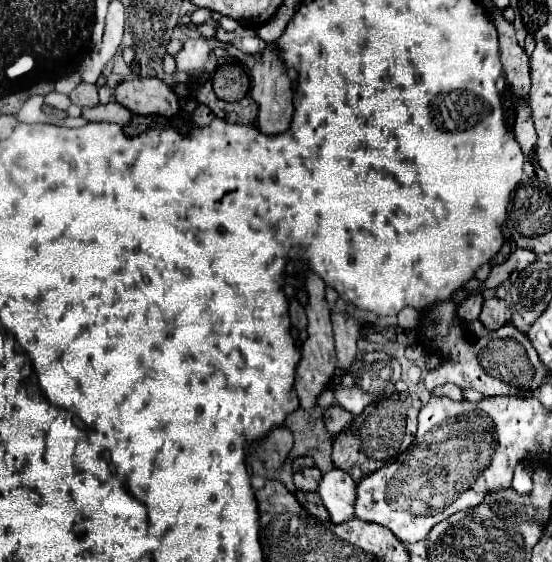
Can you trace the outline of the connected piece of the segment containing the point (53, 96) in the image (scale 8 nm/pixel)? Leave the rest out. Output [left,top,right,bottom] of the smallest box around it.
[45,92,71,112]

